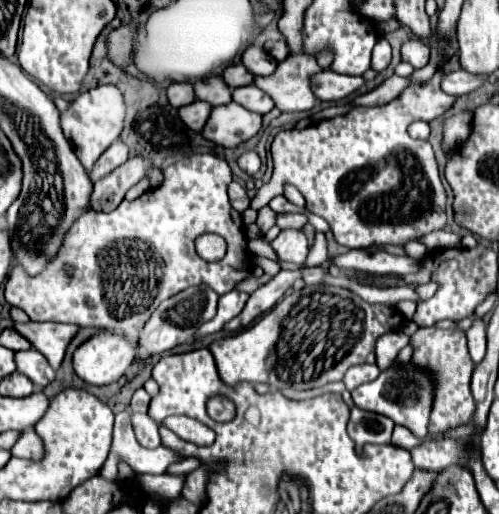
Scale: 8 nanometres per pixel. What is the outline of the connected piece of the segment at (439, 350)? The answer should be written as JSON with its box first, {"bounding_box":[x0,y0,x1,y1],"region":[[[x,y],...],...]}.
{"bounding_box":[411,327,475,433],"region":[[[423,327],[423,329],[417,329],[417,333],[411,337],[411,343],[415,347],[411,361],[415,361],[419,367],[429,369],[437,379],[437,393],[433,401],[429,433],[439,433],[439,431],[469,423],[475,409],[473,407],[475,401],[470,391],[473,361],[469,357],[465,331],[445,331],[437,327]]]}

